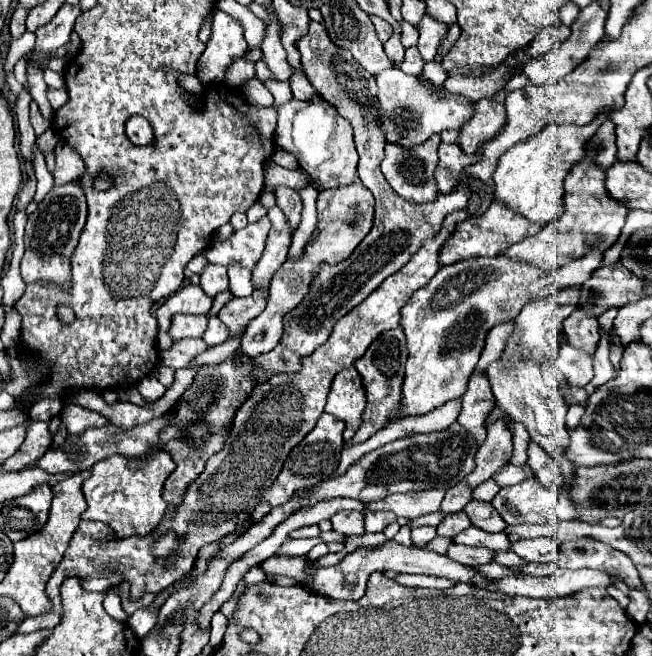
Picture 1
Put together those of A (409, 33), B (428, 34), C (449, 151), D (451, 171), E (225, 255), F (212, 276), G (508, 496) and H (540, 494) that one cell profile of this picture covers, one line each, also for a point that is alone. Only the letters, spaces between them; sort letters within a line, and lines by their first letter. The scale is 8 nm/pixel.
A
B
C D
E
F
G H

